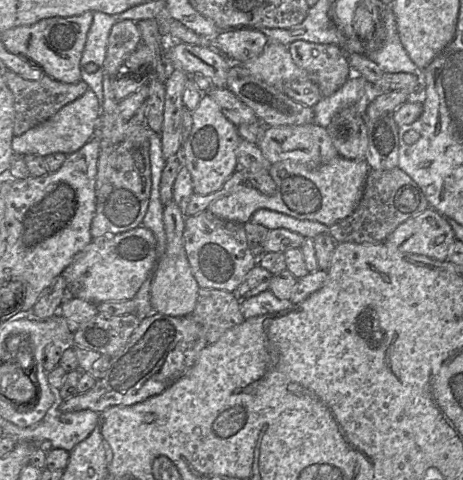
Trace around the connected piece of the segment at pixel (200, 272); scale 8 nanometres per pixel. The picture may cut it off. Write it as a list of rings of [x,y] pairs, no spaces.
[[[208,209],[185,218],[184,248],[198,286],[233,293],[246,274],[258,264],[258,258],[248,247],[244,225],[220,219]]]

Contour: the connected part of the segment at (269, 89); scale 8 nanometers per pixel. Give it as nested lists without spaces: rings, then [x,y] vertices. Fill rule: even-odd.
[[[231,64],[227,73],[226,88],[251,108],[265,126],[278,127],[314,123],[312,107],[304,106],[292,100],[282,91],[255,77],[240,64]]]

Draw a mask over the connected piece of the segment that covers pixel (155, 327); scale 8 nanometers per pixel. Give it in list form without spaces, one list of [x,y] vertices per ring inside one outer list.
[[[152,312],[143,318],[127,344],[111,357],[105,375],[85,393],[60,400],[57,408],[63,412],[93,410],[103,412],[111,406],[129,406],[162,393],[188,372],[200,352],[208,345],[203,329],[193,317],[169,316]]]

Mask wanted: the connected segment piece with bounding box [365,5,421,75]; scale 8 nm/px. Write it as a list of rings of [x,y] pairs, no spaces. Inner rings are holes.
[[[390,6],[384,10],[385,36],[383,42],[368,52],[367,57],[375,62],[383,73],[410,73],[418,75],[421,71],[403,48],[397,32],[395,16]]]

